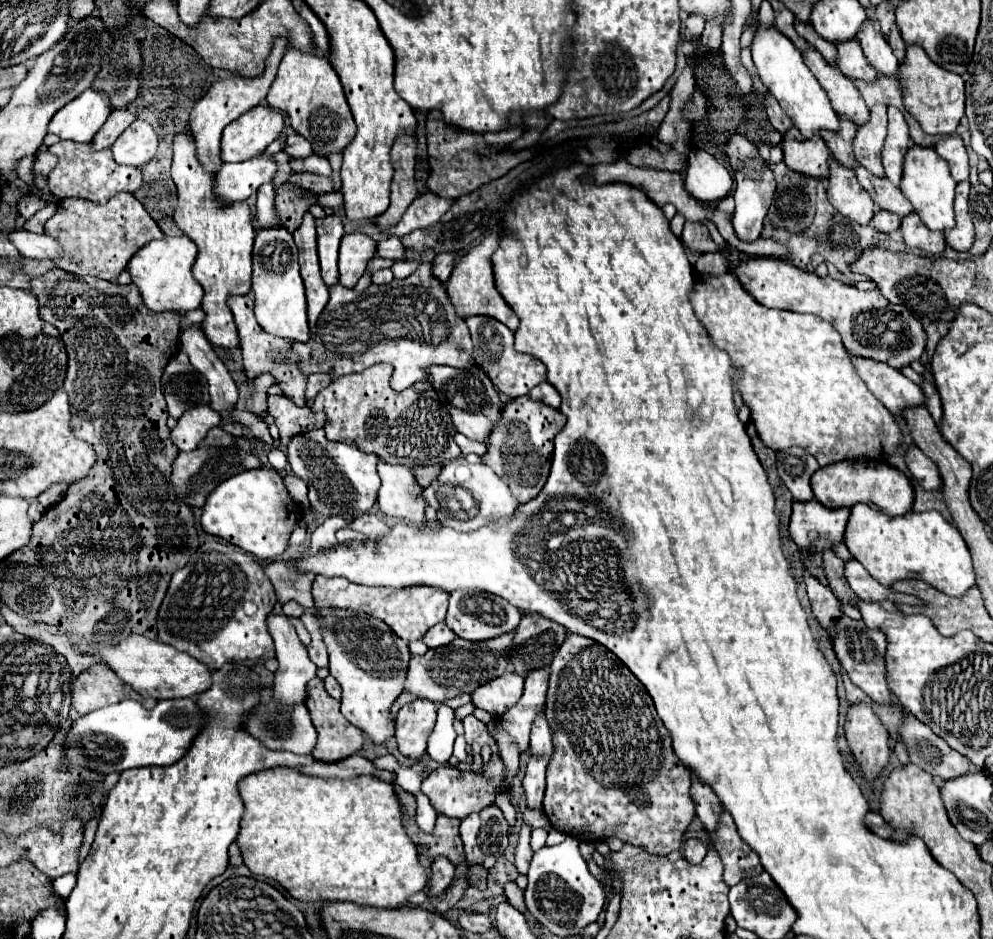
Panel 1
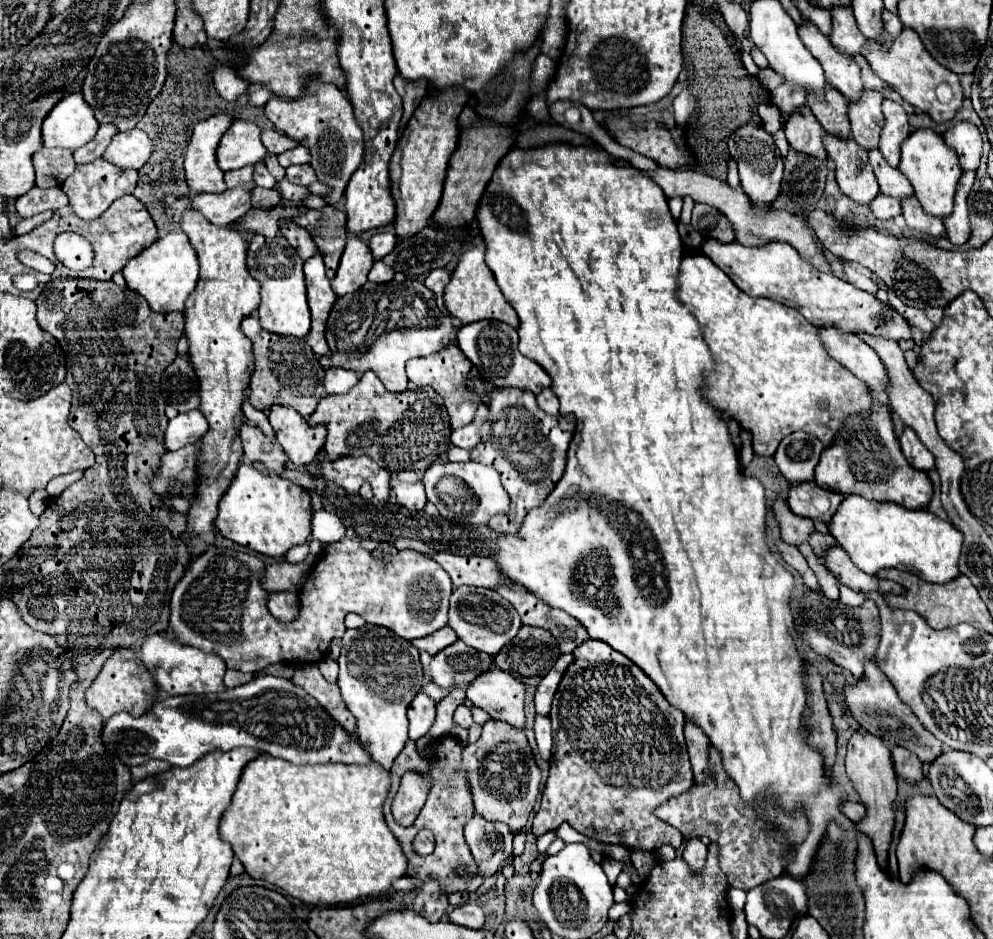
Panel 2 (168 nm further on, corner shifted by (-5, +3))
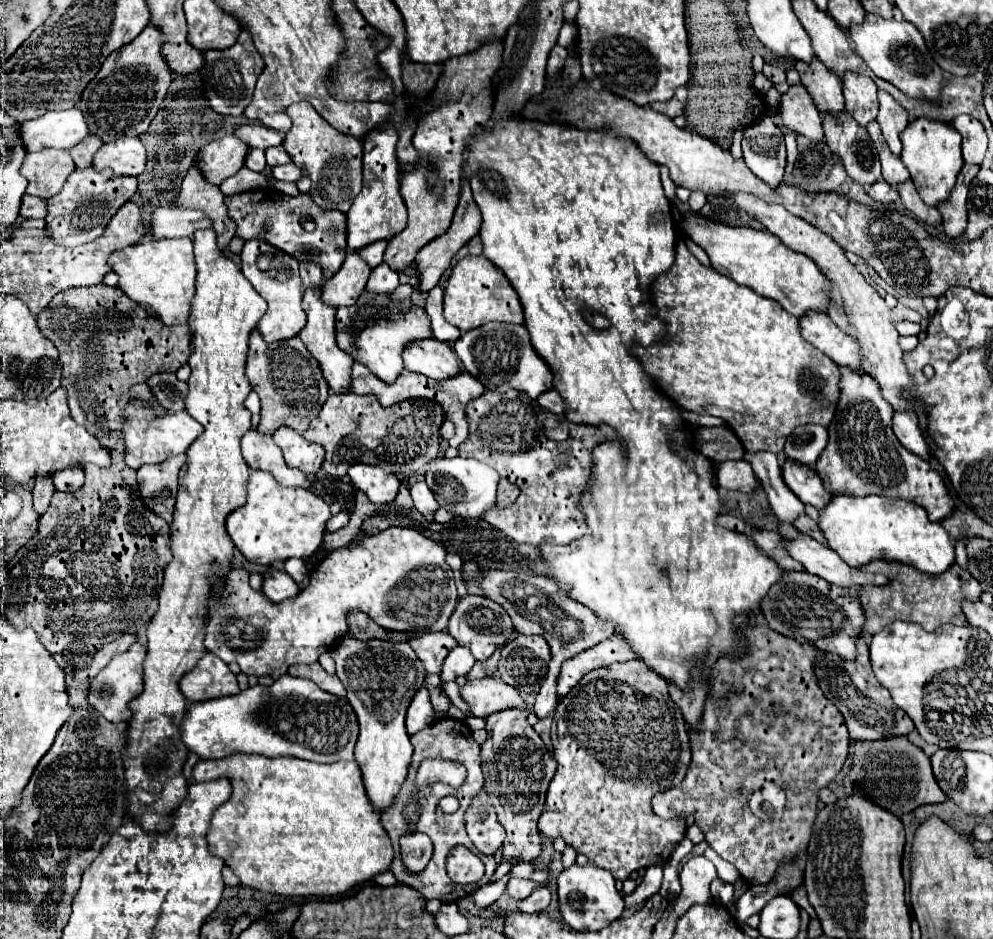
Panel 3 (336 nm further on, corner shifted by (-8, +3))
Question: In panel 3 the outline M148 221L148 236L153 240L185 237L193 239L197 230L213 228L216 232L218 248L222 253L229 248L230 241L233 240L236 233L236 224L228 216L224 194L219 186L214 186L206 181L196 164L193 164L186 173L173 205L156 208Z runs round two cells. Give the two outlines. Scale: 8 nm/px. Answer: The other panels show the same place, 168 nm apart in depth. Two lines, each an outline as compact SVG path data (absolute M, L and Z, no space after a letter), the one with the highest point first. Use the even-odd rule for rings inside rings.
M196 164L186 173L172 206L204 212L213 221L218 248L222 253L229 248L230 241L235 237L236 224L228 216L228 207L219 186L206 181Z
M173 206L156 208L148 221L148 236L153 240L193 239L197 230L212 228L213 224L201 210Z

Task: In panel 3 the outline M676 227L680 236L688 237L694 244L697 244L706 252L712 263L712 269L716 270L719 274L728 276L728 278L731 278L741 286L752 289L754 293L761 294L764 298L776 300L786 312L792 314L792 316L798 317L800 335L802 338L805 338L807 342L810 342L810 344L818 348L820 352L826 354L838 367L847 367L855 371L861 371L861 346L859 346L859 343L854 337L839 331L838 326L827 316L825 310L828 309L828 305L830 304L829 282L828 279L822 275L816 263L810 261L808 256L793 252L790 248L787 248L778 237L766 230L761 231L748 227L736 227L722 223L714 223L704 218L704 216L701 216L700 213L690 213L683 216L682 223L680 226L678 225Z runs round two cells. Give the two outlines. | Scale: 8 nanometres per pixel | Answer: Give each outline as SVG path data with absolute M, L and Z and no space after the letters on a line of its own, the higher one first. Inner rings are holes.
M690 213L676 226L680 236L686 236L706 252L712 269L746 286L764 298L776 300L786 312L799 317L808 311L825 312L830 304L829 282L814 261L805 254L793 252L774 234L748 227L714 223L700 213Z
M808 311L798 317L800 335L833 360L838 367L861 371L861 346L854 337L839 331L825 312Z

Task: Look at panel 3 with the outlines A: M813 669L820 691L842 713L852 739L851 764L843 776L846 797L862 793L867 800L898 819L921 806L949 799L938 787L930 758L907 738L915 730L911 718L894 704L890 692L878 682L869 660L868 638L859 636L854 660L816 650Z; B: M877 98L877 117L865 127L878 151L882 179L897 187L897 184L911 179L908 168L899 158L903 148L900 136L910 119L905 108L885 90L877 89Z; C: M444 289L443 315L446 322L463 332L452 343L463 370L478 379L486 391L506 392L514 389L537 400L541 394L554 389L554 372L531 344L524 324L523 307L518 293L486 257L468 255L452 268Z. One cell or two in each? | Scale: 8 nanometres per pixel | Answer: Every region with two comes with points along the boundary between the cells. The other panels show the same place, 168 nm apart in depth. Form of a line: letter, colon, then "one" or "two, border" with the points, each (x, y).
A: two, border (906, 736), (889, 735), (881, 739), (858, 739), (852, 741)
B: two, border (875, 118), (889, 149), (898, 157)
C: two, border (522, 325), (505, 321), (487, 321), (482, 325), (463, 332)

